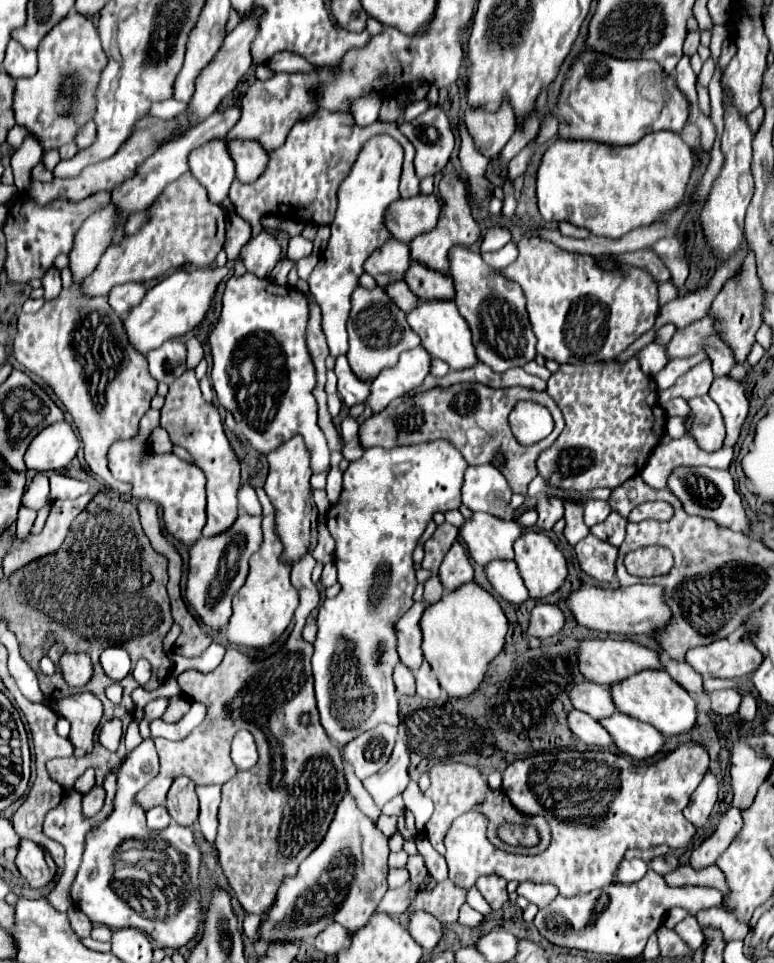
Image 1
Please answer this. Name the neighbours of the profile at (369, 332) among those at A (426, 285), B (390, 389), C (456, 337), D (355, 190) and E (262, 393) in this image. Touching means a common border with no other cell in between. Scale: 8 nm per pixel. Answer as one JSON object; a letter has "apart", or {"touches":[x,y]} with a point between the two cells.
{"A":"apart","B":{"touches":[394,363]},"C":{"touches":[413,329]},"D":{"touches":[347,319]},"E":"apart"}

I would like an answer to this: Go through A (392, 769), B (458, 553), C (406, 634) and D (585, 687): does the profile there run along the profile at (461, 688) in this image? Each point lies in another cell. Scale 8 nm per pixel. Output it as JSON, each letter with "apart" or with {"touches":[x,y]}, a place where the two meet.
{"A":"apart","B":{"touches":[459,587]},"C":{"touches":[422,633]},"D":"apart"}

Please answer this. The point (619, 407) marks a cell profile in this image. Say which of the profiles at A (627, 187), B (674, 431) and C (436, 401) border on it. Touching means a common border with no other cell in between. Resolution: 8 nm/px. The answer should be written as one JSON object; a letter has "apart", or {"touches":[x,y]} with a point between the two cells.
{"A":"apart","B":{"touches":[664,425]},"C":{"touches":[559,433]}}

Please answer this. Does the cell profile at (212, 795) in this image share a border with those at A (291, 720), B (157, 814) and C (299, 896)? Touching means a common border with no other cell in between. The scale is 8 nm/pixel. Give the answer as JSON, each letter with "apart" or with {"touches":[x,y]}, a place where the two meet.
{"A":{"touches":[218,808]},"B":"apart","C":"apart"}

